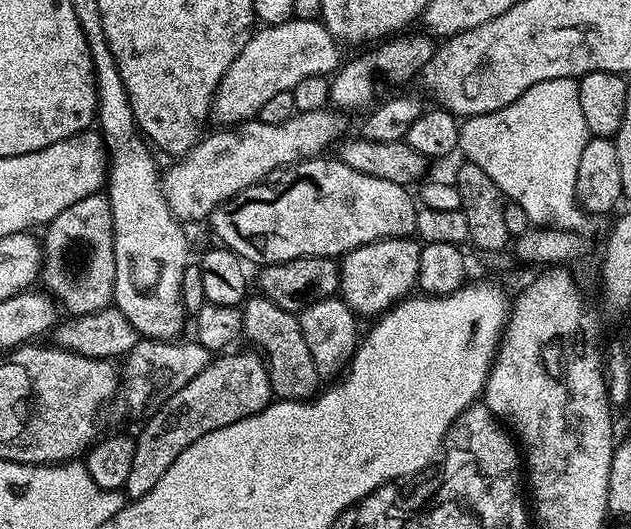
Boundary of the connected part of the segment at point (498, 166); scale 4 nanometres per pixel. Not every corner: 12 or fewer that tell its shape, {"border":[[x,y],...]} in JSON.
{"border":[[554,78],[460,125],[459,151],[528,215],[583,233],[589,138]]}

